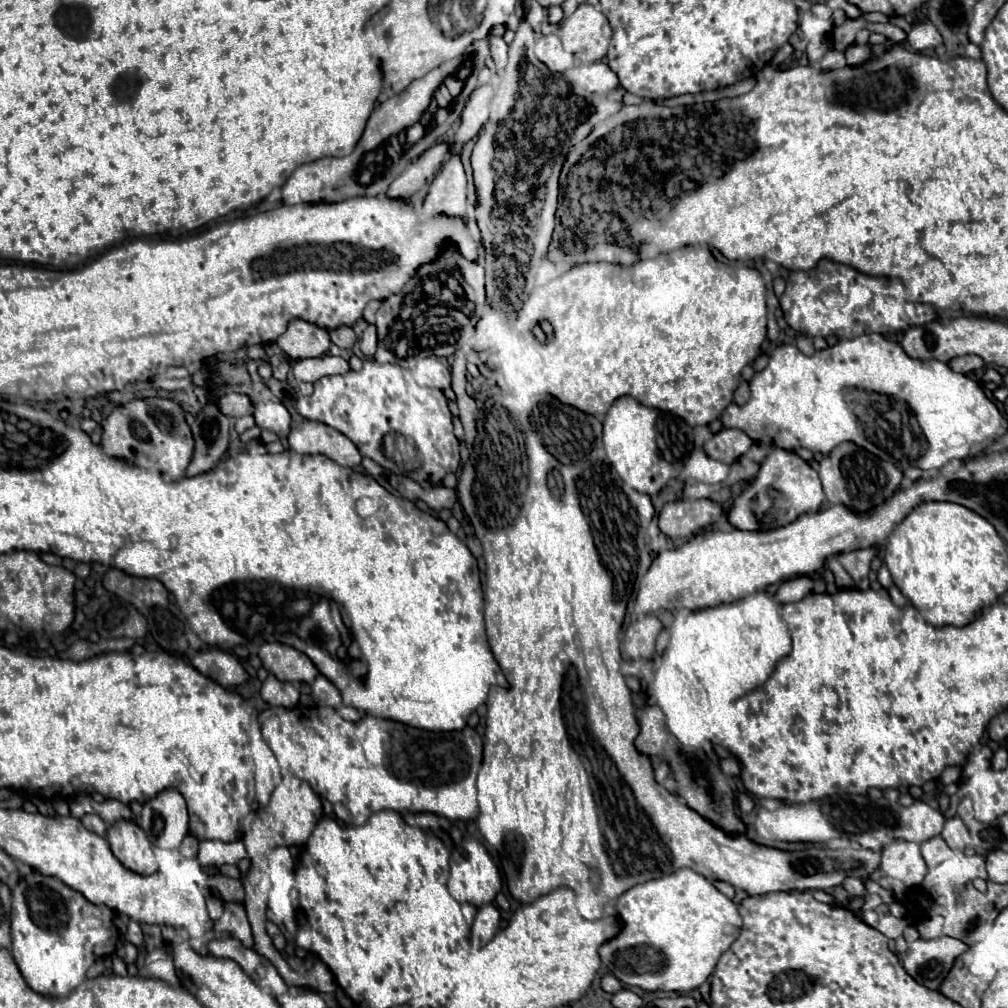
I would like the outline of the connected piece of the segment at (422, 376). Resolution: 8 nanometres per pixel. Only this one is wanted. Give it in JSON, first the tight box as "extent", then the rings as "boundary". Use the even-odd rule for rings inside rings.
{"extent":[413,356,451,390],"boundary":[[[435,356],[429,360],[419,360],[417,366],[413,368],[413,378],[419,386],[431,386],[431,388],[439,388],[439,390],[445,390],[451,386],[449,368]]]}

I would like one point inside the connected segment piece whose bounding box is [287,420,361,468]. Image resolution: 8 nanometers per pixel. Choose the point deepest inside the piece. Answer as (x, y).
(308, 437)

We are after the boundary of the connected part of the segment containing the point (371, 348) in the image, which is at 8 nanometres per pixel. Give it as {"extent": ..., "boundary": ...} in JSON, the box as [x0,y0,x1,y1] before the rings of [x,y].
{"extent":[359,326,377,358],"boundary":[[[367,326],[367,328],[365,328],[359,346],[361,346],[361,352],[363,352],[365,356],[369,356],[369,358],[373,356],[373,352],[375,352],[375,348],[377,348],[377,334],[375,334],[375,328],[373,328],[373,326]]]}

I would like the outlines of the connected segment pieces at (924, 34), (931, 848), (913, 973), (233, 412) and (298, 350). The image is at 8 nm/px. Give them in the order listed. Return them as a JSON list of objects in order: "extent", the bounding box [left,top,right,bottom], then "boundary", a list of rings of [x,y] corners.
[{"extent":[907,22,943,52],"boundary":[[[921,22],[911,28],[911,32],[907,34],[907,42],[911,44],[913,50],[923,52],[923,50],[937,48],[943,42],[943,38],[931,22]]]},{"extent":[921,838,945,868],"boundary":[[[931,838],[931,840],[925,840],[925,842],[921,842],[921,854],[923,854],[923,858],[925,858],[925,864],[929,866],[929,868],[933,868],[933,866],[937,866],[937,852],[939,852],[939,862],[943,860],[943,856],[941,856],[941,846],[945,846],[945,842],[943,842],[943,838]]]},{"extent":[903,936,965,990],"boundary":[[[949,936],[937,940],[915,940],[903,954],[903,968],[907,974],[925,988],[939,990],[953,960],[965,952],[965,944]]]},{"extent":[215,394,253,418],"boundary":[[[225,394],[221,398],[215,400],[217,408],[221,410],[221,414],[229,416],[229,418],[239,418],[239,416],[247,416],[253,412],[253,404],[247,396],[243,394]]]},{"extent":[277,320,329,360],"boundary":[[[295,320],[289,324],[287,332],[277,338],[277,346],[293,360],[305,360],[305,358],[321,358],[329,354],[329,332],[323,328],[317,328],[309,322]]]}]

